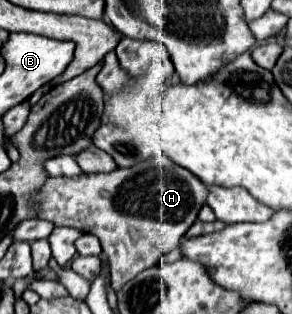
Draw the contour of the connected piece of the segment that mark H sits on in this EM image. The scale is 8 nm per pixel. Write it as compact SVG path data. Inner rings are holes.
M142 161L110 173L82 175L80 179L50 177L34 199L40 203L38 217L52 221L56 227L74 227L100 239L102 253L110 263L112 287L118 291L128 279L156 265L162 255L180 245L206 203L206 195L208 187L188 169L172 163L166 175L152 161Z

